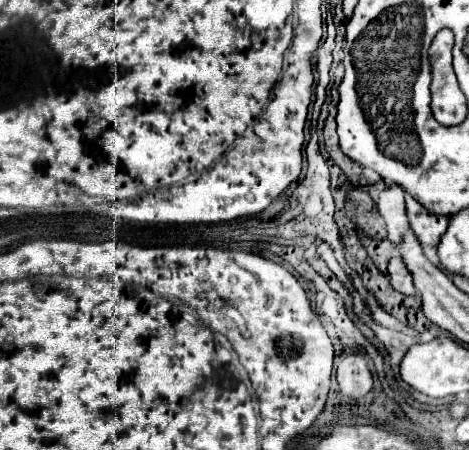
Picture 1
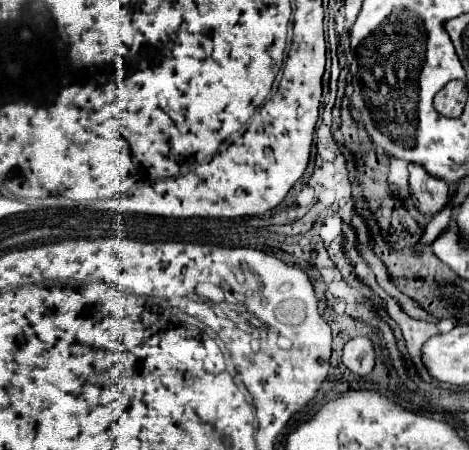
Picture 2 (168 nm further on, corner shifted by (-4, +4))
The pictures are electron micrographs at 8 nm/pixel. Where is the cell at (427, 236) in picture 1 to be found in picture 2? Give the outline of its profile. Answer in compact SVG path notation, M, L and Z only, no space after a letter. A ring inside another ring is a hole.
M409 164L409 184L411 184L411 196L417 200L417 210L421 214L439 214L447 204L451 196L451 188L441 182L433 180L423 168L417 168L415 164Z

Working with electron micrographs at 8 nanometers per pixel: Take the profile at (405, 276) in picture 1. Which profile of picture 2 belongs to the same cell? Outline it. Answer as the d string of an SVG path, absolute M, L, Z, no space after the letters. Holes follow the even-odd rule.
M449 202L449 208L447 208L445 212L437 214L437 216L435 216L427 226L425 226L423 236L421 236L421 244L423 244L423 246L433 244L435 238L437 238L437 236L447 228L447 224L449 224L449 220L451 220L451 210L453 210L453 206L451 206L451 202Z

